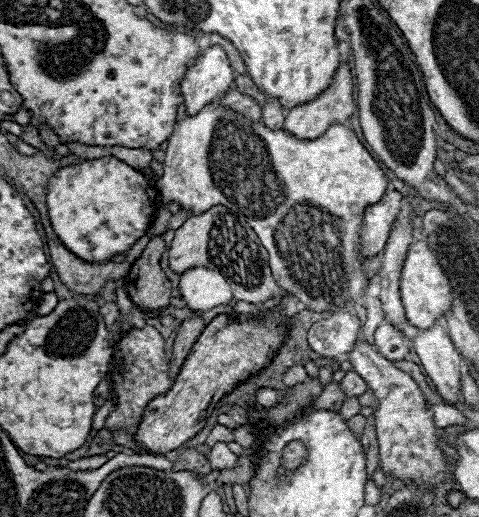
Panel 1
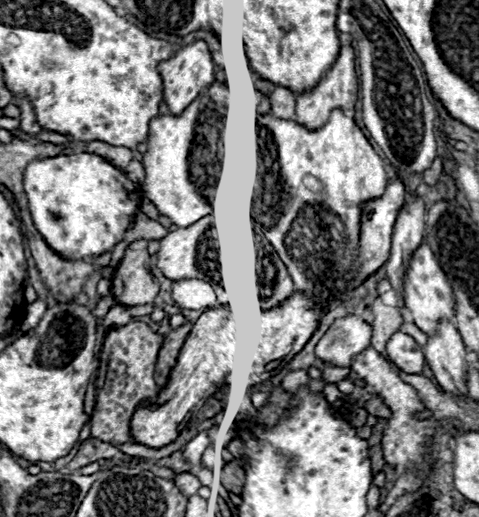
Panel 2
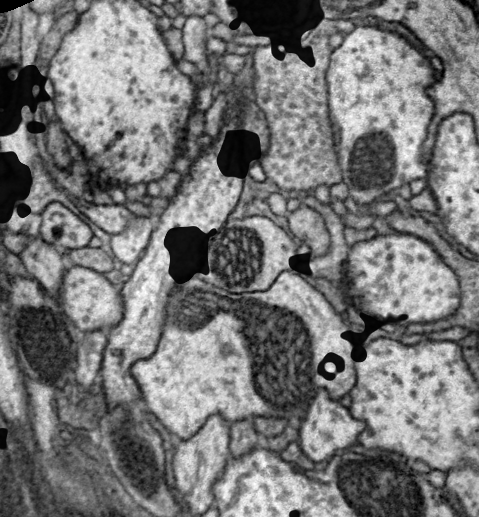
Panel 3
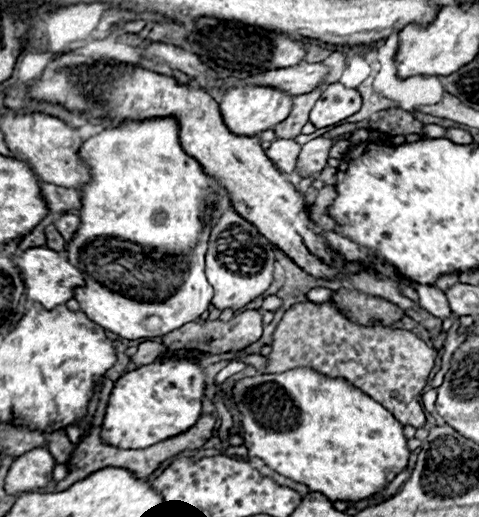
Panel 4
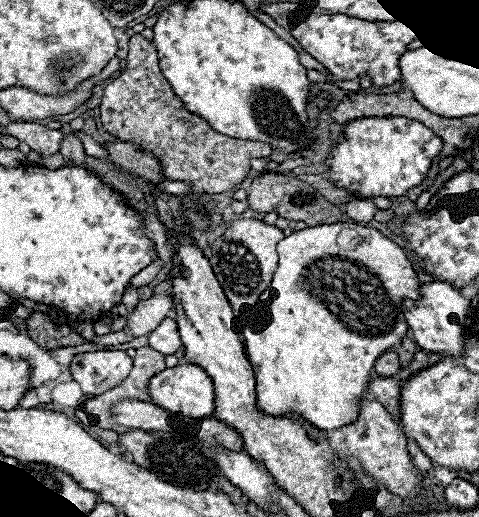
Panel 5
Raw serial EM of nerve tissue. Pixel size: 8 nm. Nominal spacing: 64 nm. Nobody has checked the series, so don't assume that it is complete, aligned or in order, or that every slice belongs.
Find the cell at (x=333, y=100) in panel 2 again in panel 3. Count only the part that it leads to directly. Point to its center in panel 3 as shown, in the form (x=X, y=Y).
(x=198, y=460)

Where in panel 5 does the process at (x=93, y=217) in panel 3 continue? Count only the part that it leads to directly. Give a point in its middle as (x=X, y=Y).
(x=147, y=313)

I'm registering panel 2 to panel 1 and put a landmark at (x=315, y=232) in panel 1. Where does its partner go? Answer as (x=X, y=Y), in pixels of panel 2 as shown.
(x=324, y=239)

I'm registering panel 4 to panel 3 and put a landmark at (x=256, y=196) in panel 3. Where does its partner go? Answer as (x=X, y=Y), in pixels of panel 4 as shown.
(x=292, y=286)

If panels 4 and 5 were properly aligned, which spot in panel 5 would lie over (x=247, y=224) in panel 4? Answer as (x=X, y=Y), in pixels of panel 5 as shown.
(x=220, y=282)

